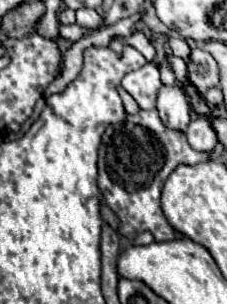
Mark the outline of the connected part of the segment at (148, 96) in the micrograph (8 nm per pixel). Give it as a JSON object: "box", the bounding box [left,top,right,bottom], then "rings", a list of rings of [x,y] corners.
{"box":[121,63,161,109],"rings":[[[147,63],[145,67],[127,73],[121,81],[121,87],[129,95],[135,97],[135,101],[139,103],[141,109],[155,109],[155,97],[161,87],[159,69],[151,63]]]}

